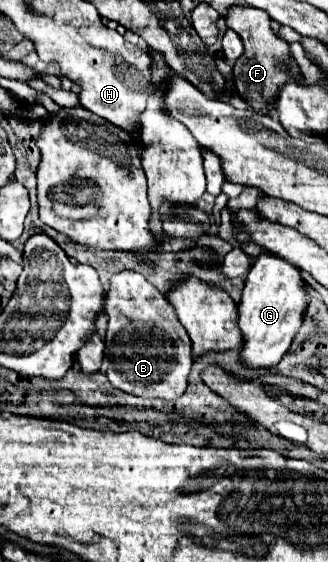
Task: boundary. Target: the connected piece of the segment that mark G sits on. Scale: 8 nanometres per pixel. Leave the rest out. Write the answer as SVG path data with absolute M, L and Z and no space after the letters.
M264 252L254 260L252 268L246 274L244 294L238 304L238 324L244 334L242 362L246 366L274 366L288 352L298 328L304 322L304 314L308 308L308 296L304 286L306 282L302 280L300 268L278 258L276 254Z

